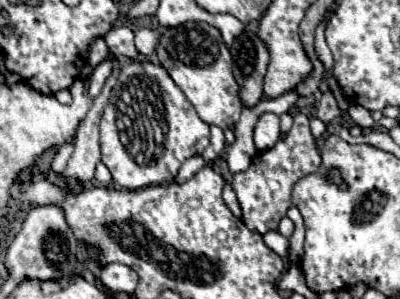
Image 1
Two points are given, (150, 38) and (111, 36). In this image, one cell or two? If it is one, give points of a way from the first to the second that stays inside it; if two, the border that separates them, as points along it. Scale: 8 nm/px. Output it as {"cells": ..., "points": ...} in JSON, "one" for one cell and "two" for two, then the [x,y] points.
{"cells":"two","points":[[135,32],[134,43],[136,49],[138,50],[138,53],[140,55],[143,55],[146,59]]}

